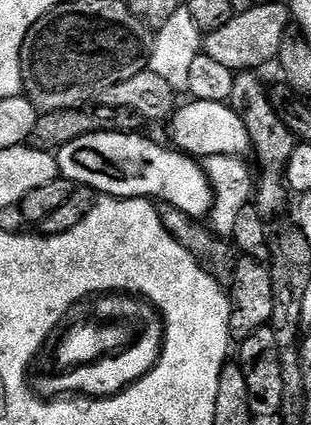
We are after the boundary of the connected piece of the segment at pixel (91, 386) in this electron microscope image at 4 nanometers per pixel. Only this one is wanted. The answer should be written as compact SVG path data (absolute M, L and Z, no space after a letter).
M116 320L111 325L117 330L117 333L121 334L120 342L107 350L100 350L100 353L81 362L64 362L64 345L57 341L52 350L52 359L41 357L39 359L40 367L38 367L38 362L35 369L31 371L30 382L35 393L48 400L55 400L61 396L109 398L111 394L120 393L142 376L149 374L156 364L156 359L160 357L161 323L159 321L144 323Z

